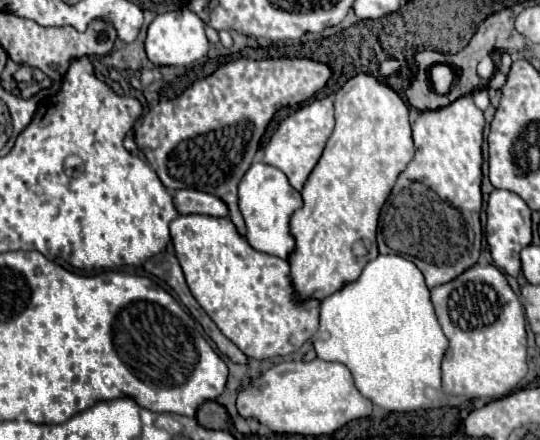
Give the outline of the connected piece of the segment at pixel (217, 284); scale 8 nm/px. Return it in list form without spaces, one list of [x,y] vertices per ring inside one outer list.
[[[179,215],[169,223],[175,255],[185,273],[187,285],[221,329],[247,357],[287,357],[315,335],[319,323],[319,301],[301,299],[291,285],[291,271],[285,259],[255,251],[241,237],[227,217]]]

